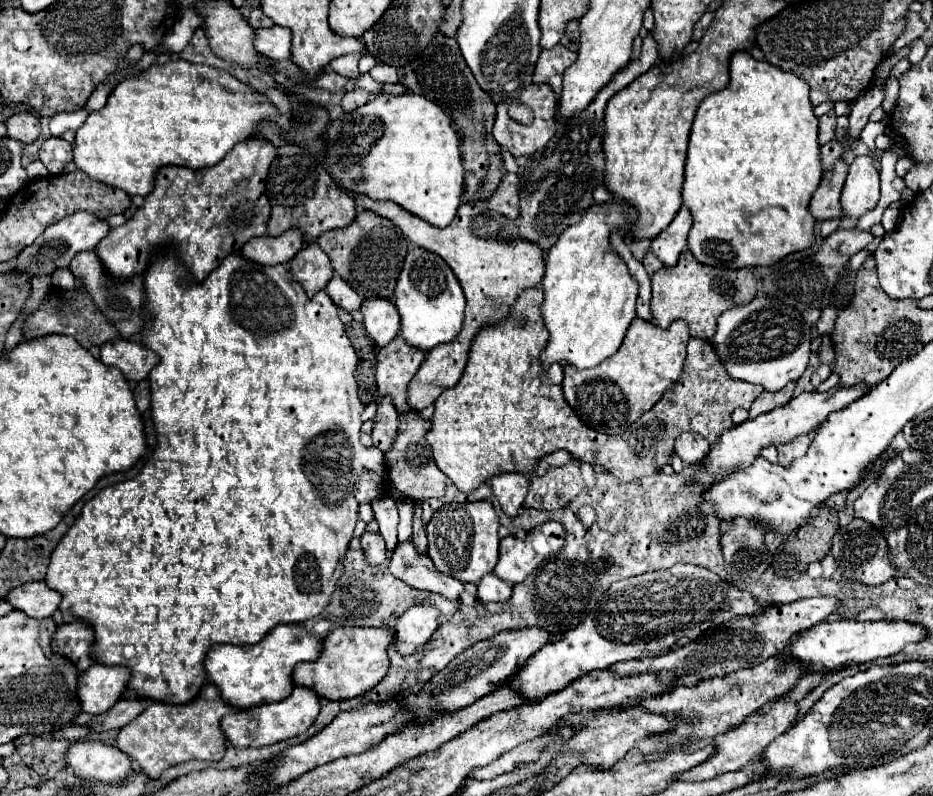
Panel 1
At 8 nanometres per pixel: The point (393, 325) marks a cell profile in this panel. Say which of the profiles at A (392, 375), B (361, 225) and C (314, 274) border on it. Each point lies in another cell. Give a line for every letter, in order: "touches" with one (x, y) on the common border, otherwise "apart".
A: touches (390, 342)
B: touches (379, 297)
C: apart

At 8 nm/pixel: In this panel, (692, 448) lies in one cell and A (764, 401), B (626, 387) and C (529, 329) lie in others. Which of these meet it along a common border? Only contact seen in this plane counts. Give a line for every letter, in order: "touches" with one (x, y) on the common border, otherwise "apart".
A: apart
B: apart
C: touches (693, 432)

